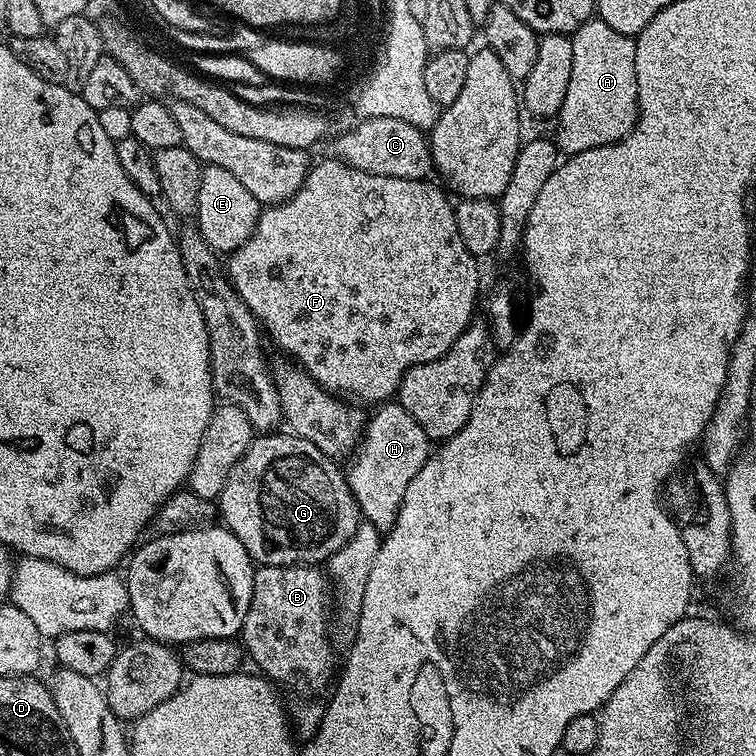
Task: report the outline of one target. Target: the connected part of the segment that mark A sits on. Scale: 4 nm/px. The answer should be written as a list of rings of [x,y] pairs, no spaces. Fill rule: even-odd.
[[[598,18],[585,22],[571,33],[571,38],[574,66],[570,70],[570,87],[555,121],[556,144],[565,157],[624,140],[640,117],[638,78],[634,74],[635,39],[610,30]]]

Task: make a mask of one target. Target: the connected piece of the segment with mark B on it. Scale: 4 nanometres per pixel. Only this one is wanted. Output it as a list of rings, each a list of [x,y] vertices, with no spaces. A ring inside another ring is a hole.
[[[257,567],[250,610],[246,610],[242,629],[247,659],[251,663],[253,660],[261,668],[257,669],[277,685],[301,684],[308,692],[327,693],[338,672],[336,652],[328,641],[328,618],[330,622],[330,580],[323,567]]]

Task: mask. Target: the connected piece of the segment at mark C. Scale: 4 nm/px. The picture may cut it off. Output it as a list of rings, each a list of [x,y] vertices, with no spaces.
[[[364,118],[359,122],[361,124],[354,125],[333,142],[331,155],[335,159],[344,161],[351,168],[390,178],[423,180],[429,175],[427,172],[433,171],[428,136],[421,129],[398,118]]]

